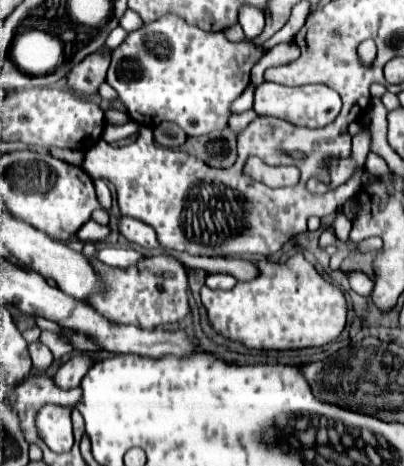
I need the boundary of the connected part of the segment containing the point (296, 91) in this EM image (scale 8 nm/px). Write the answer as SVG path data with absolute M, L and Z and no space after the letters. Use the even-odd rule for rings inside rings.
M261 83L255 87L255 113L273 115L279 119L287 119L295 125L321 129L335 121L341 111L341 97L337 91L329 89L327 85L303 85L303 87L283 87L277 83Z

